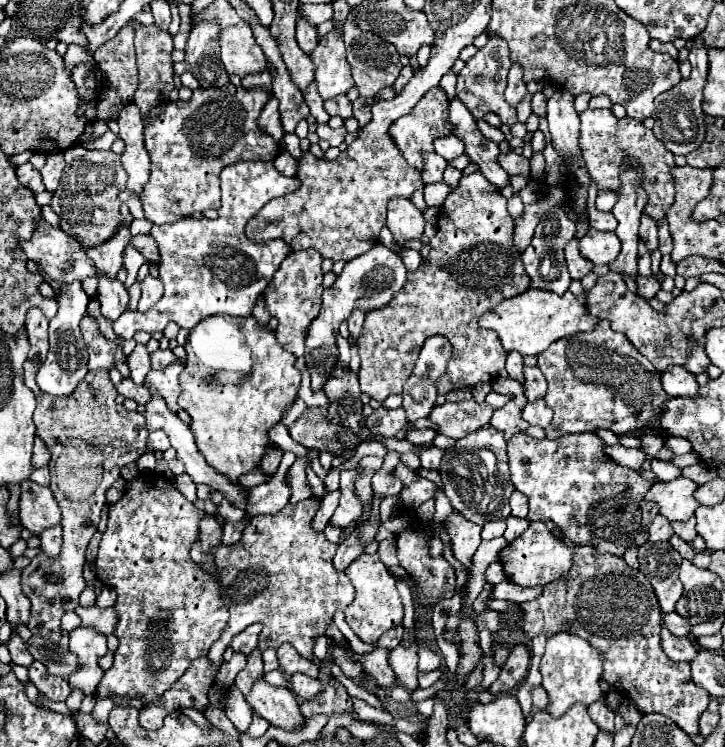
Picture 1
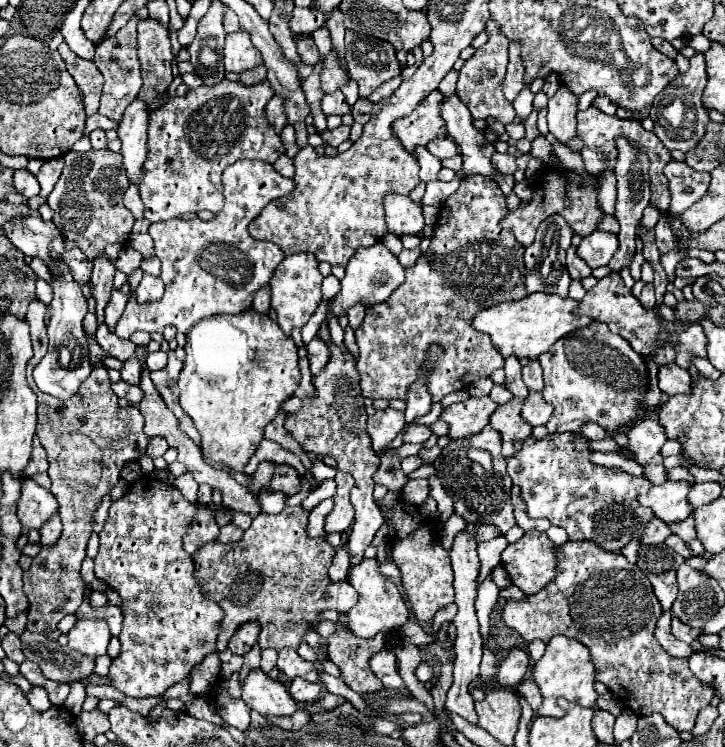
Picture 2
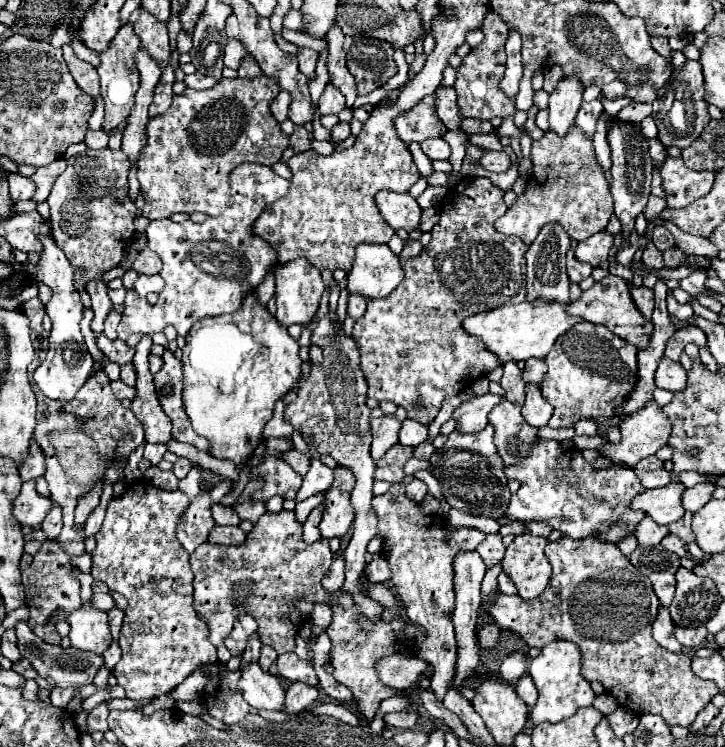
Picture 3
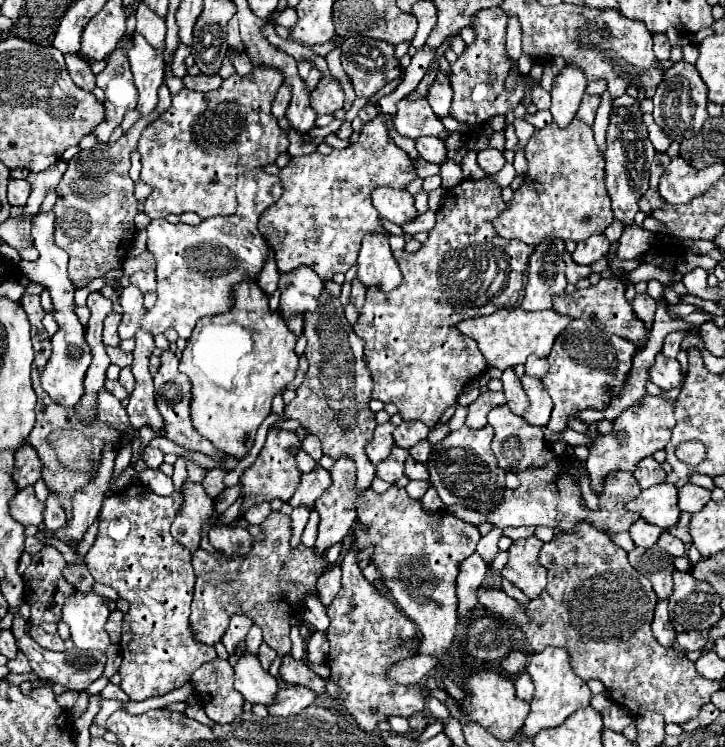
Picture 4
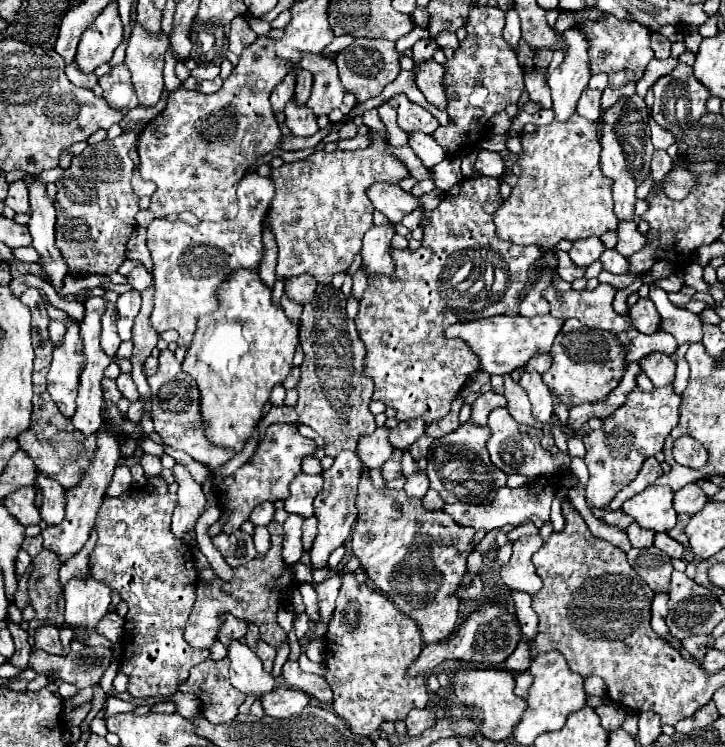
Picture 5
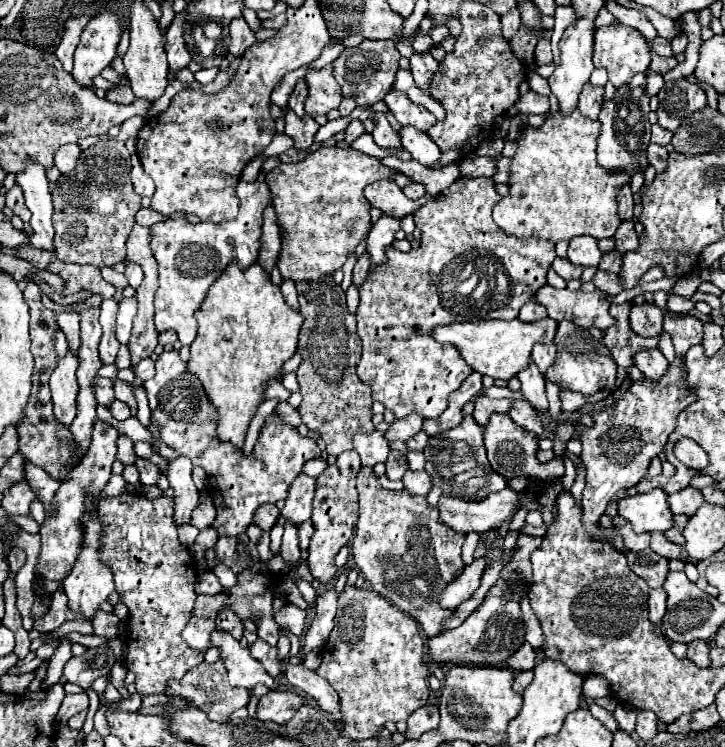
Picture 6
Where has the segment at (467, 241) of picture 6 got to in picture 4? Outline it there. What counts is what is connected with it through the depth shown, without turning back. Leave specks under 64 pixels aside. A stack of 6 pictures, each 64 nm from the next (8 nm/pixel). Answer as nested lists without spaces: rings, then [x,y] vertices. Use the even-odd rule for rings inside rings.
[[[466,178],[456,184],[456,188],[450,188],[436,212],[436,224],[428,232],[428,240],[420,246],[420,250],[414,254],[406,250],[394,252],[402,272],[400,288],[384,292],[372,286],[366,292],[366,302],[360,310],[354,330],[366,342],[368,368],[374,380],[372,398],[382,400],[384,404],[396,404],[402,420],[422,420],[428,428],[436,426],[444,410],[456,402],[458,394],[478,374],[486,372],[484,356],[480,356],[476,342],[456,332],[454,324],[472,316],[494,314],[502,308],[512,310],[524,296],[524,286],[528,280],[528,258],[532,256],[534,248],[520,244],[518,240],[504,240],[496,236],[492,220],[506,208],[500,192],[500,186],[496,186],[490,178]]]

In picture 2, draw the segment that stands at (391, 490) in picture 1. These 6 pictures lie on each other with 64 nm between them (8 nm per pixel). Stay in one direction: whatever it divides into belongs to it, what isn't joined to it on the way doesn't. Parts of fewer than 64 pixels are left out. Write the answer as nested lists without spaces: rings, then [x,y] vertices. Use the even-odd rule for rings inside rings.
[[[432,433],[430,438],[421,446],[420,444],[402,444],[402,446],[398,446],[398,448],[386,450],[386,452],[380,456],[380,466],[378,466],[378,470],[376,470],[374,482],[386,486],[386,488],[392,490],[392,492],[400,492],[402,486],[408,482],[406,474],[404,474],[402,468],[400,468],[400,462],[402,462],[406,456],[418,454],[418,450],[422,447],[431,448],[436,445],[437,439],[438,436]]]

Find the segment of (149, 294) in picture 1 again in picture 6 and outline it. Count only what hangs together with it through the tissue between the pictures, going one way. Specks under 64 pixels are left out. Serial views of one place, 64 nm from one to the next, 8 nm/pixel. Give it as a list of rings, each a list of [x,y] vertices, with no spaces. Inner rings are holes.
[[[124,260],[124,266],[126,266],[124,276],[128,278],[130,286],[132,286],[132,288],[138,288],[138,286],[140,286],[140,282],[142,282],[142,278],[144,278],[142,268],[140,268],[136,262],[132,262],[132,260]]]

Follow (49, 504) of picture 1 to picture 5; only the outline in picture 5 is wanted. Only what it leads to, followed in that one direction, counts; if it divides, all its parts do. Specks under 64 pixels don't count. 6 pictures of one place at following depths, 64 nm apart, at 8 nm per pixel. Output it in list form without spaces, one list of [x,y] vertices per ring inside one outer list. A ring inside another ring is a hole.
[[[24,486],[24,488],[18,488],[16,492],[10,492],[4,498],[4,506],[20,524],[24,524],[24,526],[38,524],[40,522],[40,512],[34,506],[34,498],[36,498],[34,488]]]

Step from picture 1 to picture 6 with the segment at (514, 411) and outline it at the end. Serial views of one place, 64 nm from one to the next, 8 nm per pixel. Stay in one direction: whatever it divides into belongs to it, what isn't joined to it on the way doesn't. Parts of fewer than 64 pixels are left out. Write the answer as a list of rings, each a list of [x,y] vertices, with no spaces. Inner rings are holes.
[[[492,414],[490,422],[486,424],[484,430],[484,444],[486,444],[486,454],[488,462],[492,464],[494,472],[498,472],[504,478],[518,478],[518,476],[540,476],[540,480],[554,480],[564,476],[563,458],[553,458],[546,464],[538,464],[536,460],[536,450],[538,450],[538,438],[532,436],[530,432],[524,432],[524,428],[516,426],[510,416],[504,414]]]

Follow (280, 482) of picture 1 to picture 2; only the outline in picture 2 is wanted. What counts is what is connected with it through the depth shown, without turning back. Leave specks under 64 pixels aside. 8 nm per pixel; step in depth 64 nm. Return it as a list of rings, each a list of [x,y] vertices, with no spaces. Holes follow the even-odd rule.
[[[264,488],[258,492],[258,500],[262,504],[262,512],[268,512],[268,514],[276,514],[281,512],[286,504],[286,498],[280,496],[280,492],[264,492]]]

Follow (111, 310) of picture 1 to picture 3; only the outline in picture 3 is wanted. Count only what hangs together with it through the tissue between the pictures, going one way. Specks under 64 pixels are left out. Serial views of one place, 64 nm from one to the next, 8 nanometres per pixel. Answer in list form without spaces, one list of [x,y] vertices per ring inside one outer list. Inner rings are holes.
[[[112,310],[112,312],[108,314],[108,318],[106,318],[106,322],[104,322],[104,336],[106,336],[106,338],[116,340],[116,326],[118,326],[120,318],[122,318],[122,316],[120,316],[116,310]]]

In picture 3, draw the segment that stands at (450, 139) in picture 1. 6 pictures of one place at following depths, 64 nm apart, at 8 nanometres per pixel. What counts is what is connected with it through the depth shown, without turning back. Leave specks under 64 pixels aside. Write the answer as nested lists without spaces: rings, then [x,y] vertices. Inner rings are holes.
[[[428,138],[420,144],[420,148],[430,160],[448,160],[450,156],[450,146],[444,138]]]

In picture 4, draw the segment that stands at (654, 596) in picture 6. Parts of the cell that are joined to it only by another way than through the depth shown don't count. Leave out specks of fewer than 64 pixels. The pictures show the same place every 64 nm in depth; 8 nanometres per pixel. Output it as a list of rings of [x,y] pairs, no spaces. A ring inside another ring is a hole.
[[[658,600],[656,610],[654,610],[654,620],[652,620],[652,632],[656,636],[656,640],[662,646],[672,646],[676,640],[676,632],[672,632],[670,620],[668,620],[668,600]]]

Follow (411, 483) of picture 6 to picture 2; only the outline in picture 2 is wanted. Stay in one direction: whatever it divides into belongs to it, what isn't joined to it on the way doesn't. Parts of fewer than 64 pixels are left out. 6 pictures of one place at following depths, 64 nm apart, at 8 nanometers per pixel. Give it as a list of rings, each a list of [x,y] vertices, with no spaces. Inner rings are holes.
[[[418,478],[418,480],[410,480],[404,488],[402,488],[402,498],[408,500],[408,504],[414,504],[414,506],[420,506],[430,494],[430,488],[428,488],[428,480],[424,478]]]

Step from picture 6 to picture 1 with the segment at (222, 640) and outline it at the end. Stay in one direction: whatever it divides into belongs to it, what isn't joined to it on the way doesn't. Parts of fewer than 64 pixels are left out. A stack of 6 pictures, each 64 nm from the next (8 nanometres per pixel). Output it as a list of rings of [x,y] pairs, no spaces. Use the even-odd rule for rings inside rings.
[[[264,678],[256,680],[246,694],[248,704],[256,714],[266,718],[272,726],[280,726],[286,730],[302,730],[304,718],[300,714],[296,696],[290,688],[278,688],[268,684]]]

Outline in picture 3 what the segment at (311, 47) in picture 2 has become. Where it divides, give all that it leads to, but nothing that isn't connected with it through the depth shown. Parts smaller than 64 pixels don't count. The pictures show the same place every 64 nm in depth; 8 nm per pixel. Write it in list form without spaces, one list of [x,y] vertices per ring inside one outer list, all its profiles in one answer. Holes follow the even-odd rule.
[[[302,48],[298,52],[298,68],[300,72],[308,78],[308,80],[314,80],[316,78],[316,62],[318,62],[318,54],[310,48]]]

